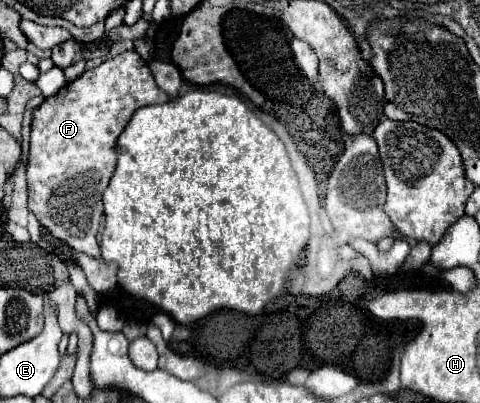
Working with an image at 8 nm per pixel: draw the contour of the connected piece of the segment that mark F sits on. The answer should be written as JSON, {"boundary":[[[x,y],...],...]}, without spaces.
{"boundary":[[[126,50],[102,62],[98,68],[86,70],[82,76],[60,88],[58,94],[44,98],[44,102],[32,112],[30,150],[28,150],[28,168],[26,168],[28,210],[36,214],[38,222],[54,238],[60,238],[76,252],[84,252],[96,260],[100,258],[96,232],[98,232],[100,216],[104,212],[102,192],[106,190],[108,180],[114,172],[114,162],[116,162],[116,154],[112,150],[114,142],[138,108],[150,104],[164,104],[164,102],[168,102],[168,96],[154,84],[148,64],[138,56],[136,50]]]}

